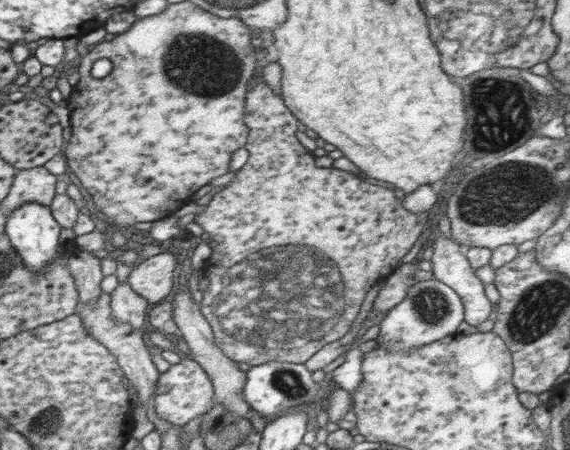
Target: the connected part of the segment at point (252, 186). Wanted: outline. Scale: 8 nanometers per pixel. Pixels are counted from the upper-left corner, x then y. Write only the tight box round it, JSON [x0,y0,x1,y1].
[194,69,428,365]

